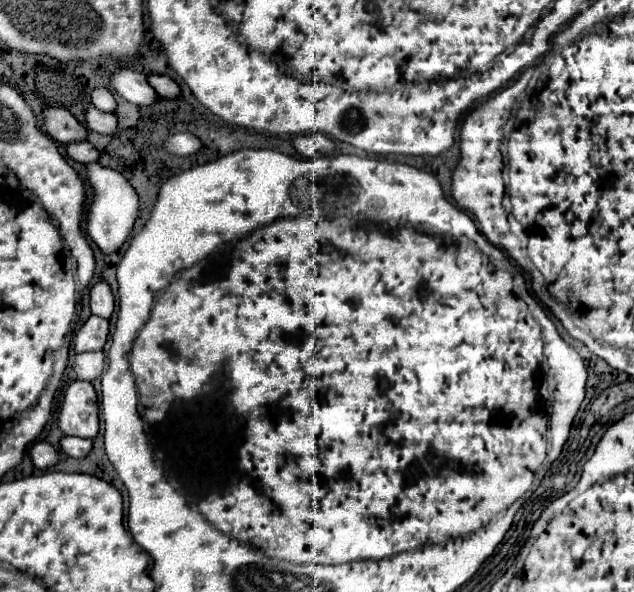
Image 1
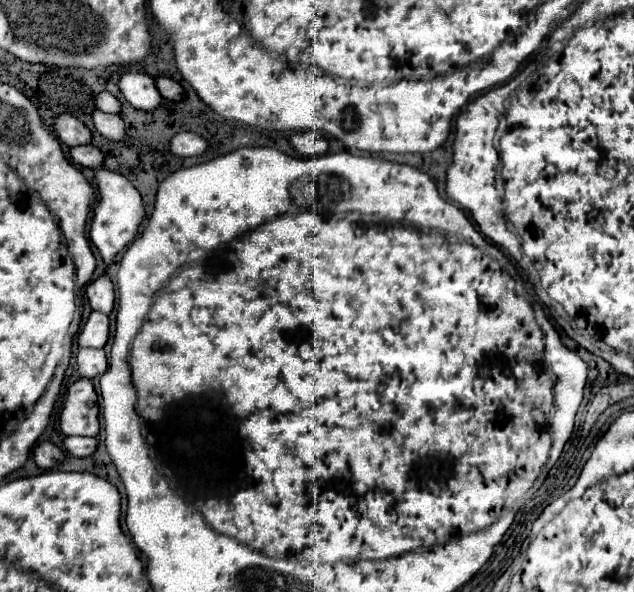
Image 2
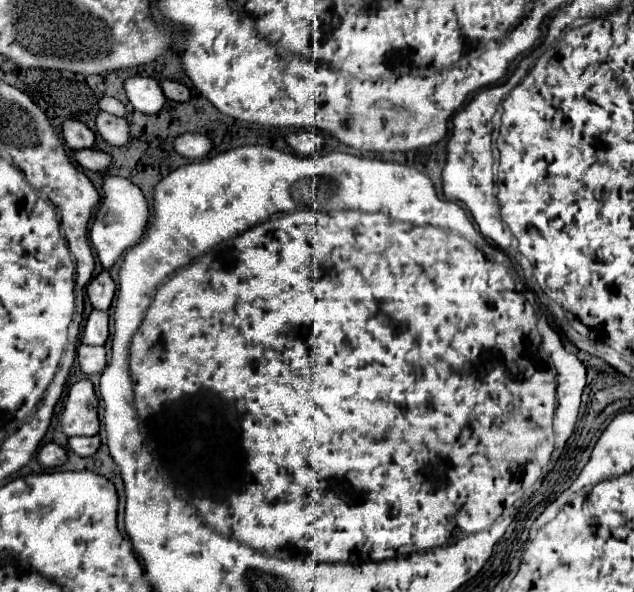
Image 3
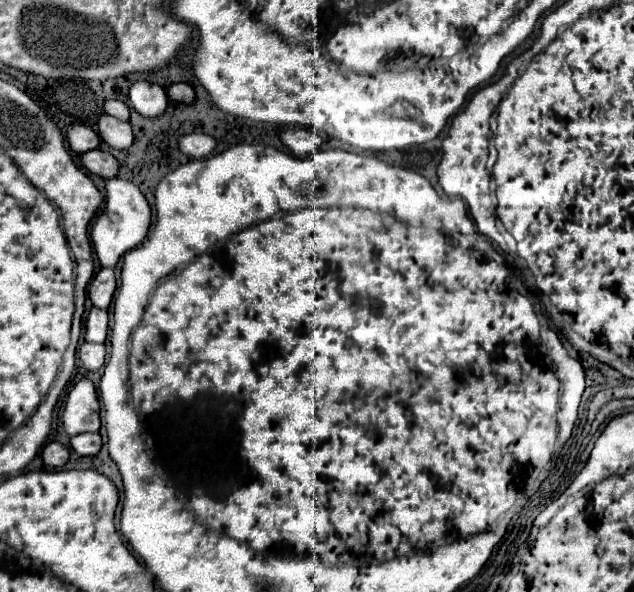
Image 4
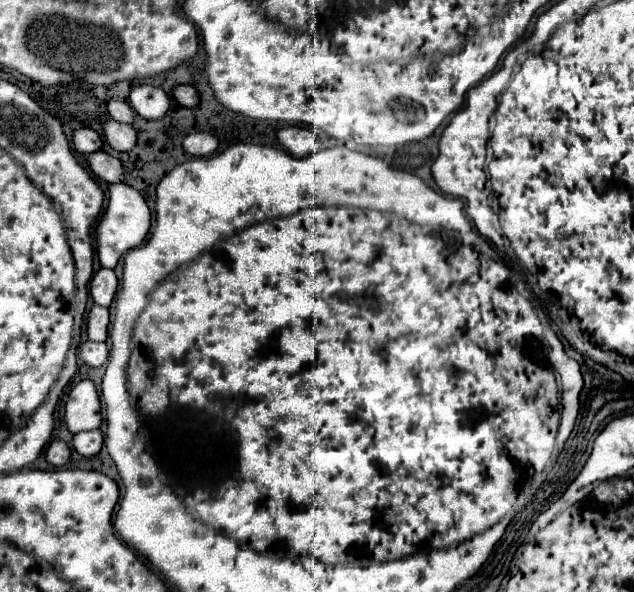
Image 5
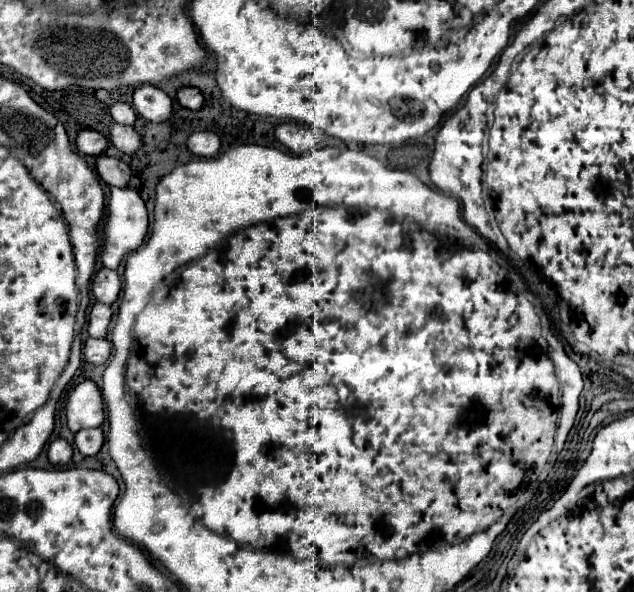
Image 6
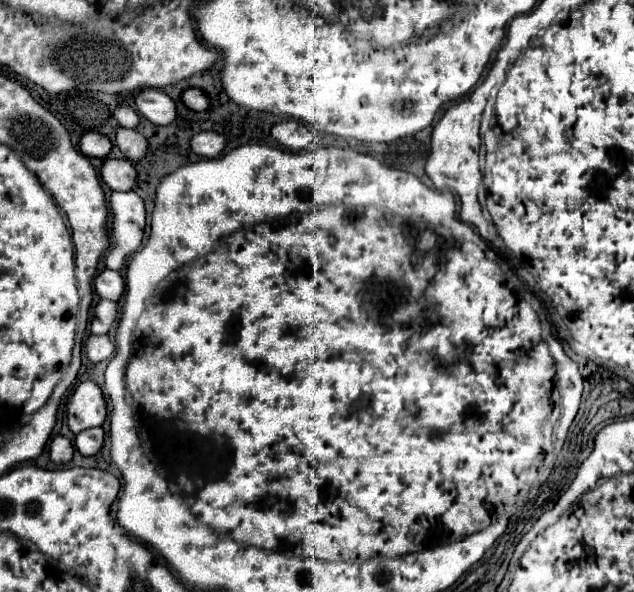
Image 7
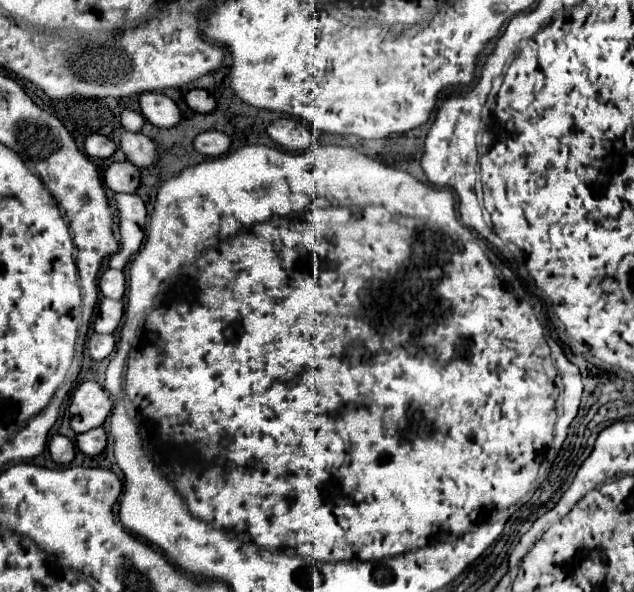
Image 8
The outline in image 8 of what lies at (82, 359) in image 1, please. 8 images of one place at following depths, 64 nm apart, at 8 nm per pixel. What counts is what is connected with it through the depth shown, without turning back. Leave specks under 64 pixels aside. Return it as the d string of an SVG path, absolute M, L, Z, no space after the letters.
M92 334L88 340L88 354L92 360L104 360L114 350L114 336L112 334Z

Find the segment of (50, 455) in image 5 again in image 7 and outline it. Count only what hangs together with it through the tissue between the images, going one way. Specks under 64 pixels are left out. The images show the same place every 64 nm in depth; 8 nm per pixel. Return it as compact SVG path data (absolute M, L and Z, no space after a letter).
M56 436L52 442L50 442L50 458L54 464L66 464L72 460L72 454L74 454L74 448L72 448L72 442L64 436Z

